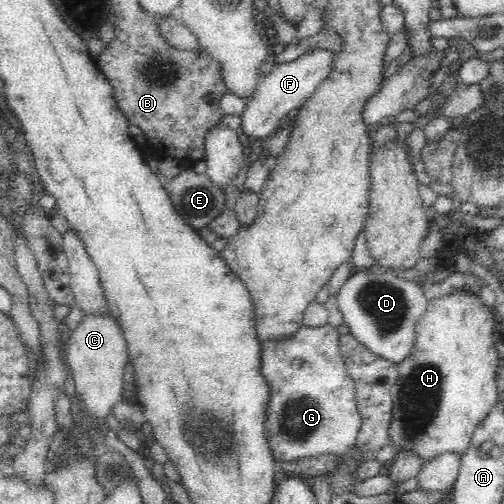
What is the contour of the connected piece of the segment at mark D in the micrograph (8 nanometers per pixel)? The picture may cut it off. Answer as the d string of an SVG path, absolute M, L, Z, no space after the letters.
M375 269L348 277L335 298L343 314L343 324L350 328L351 335L370 352L398 364L412 352L416 321L427 309L424 293L417 281Z

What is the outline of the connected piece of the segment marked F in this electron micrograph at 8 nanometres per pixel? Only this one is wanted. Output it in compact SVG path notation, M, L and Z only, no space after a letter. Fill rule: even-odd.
M312 48L300 54L296 60L289 63L277 64L270 74L264 74L258 84L258 92L246 104L241 114L241 126L248 140L253 140L253 145L270 136L277 128L287 121L287 114L296 106L302 105L314 92L323 80L326 80L332 68L335 54L325 48Z

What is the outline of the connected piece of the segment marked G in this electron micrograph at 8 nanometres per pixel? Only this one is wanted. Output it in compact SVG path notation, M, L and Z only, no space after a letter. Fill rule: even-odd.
M330 324L321 327L302 325L289 339L266 341L261 344L261 373L270 385L270 398L266 402L266 435L270 451L276 462L305 459L325 459L327 456L344 458L354 450L362 417L355 401L354 381L348 374L340 352L338 329Z

